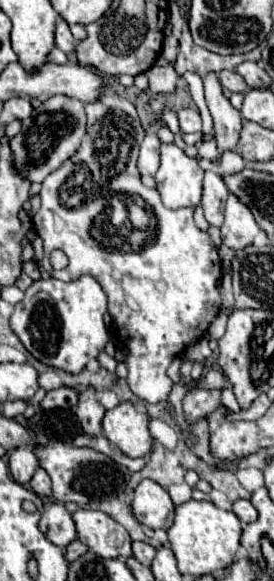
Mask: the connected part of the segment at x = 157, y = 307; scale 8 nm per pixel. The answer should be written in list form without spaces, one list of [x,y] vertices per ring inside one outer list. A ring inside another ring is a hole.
[[[106,92],[98,102],[86,104],[86,116],[88,116],[88,128],[86,128],[86,140],[82,142],[82,148],[56,172],[52,172],[44,182],[40,190],[42,208],[34,216],[34,230],[44,240],[44,258],[42,266],[52,278],[58,280],[74,280],[82,274],[92,274],[98,278],[102,290],[108,296],[108,312],[114,318],[114,326],[118,336],[128,348],[126,366],[128,366],[128,386],[130,390],[150,402],[164,402],[172,390],[172,380],[166,376],[166,370],[170,362],[190,344],[200,340],[210,322],[220,312],[220,294],[218,294],[218,280],[222,276],[222,264],[216,252],[216,246],[212,244],[210,236],[194,224],[194,208],[180,208],[170,210],[162,204],[158,190],[148,190],[140,182],[140,172],[136,168],[140,142],[144,140],[144,130],[138,118],[136,108],[120,98],[114,92]],[[78,164],[84,164],[90,168],[94,184],[98,188],[98,196],[90,198],[80,208],[64,208],[58,200],[58,188],[64,184],[64,180],[70,176],[70,170],[74,170]],[[134,200],[142,200],[144,208],[150,212],[150,216],[156,216],[156,228],[148,228],[142,232],[146,240],[152,240],[152,234],[158,234],[158,244],[138,244],[138,240],[130,240],[132,234],[140,234],[136,228],[118,228],[128,220],[128,204]],[[62,250],[68,256],[68,266],[64,270],[56,270],[50,266],[50,252]]]

